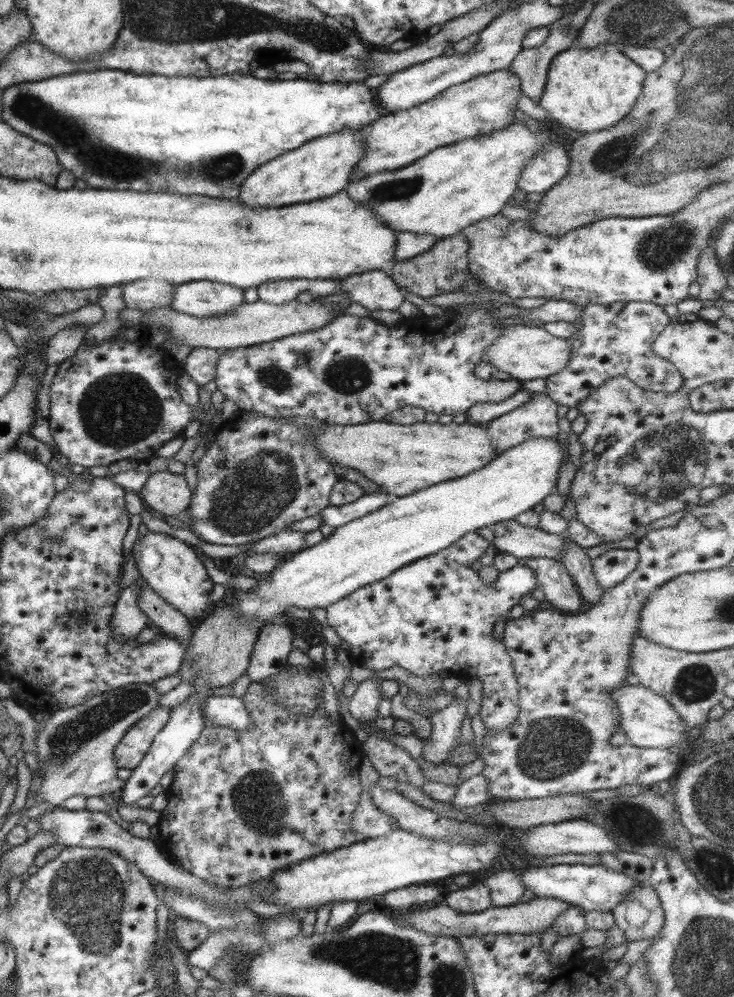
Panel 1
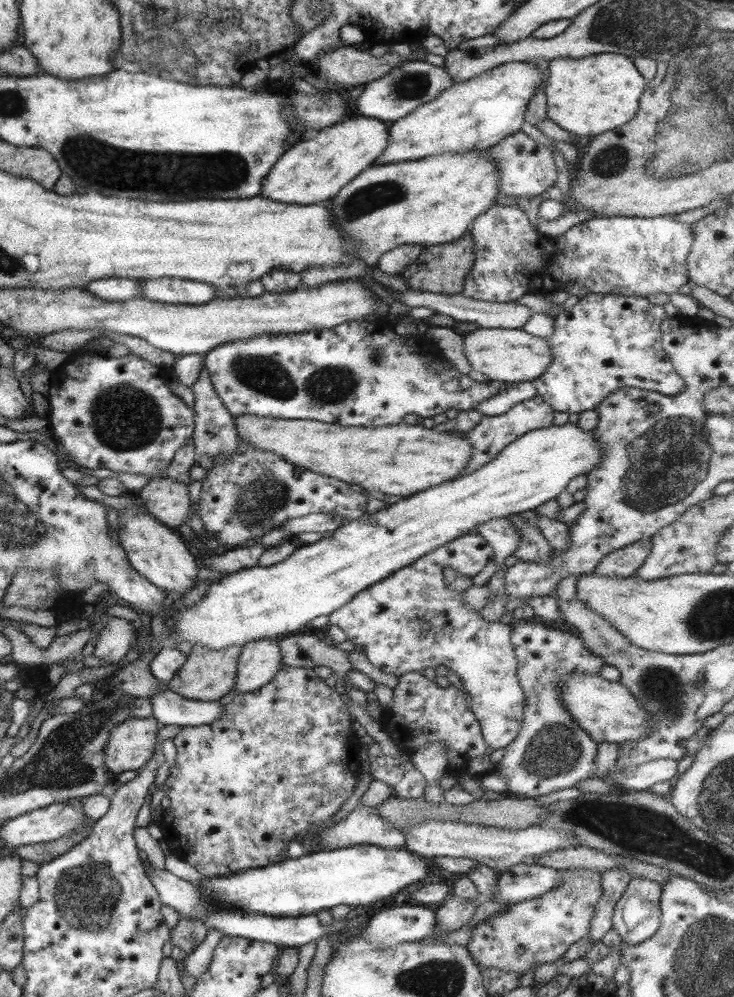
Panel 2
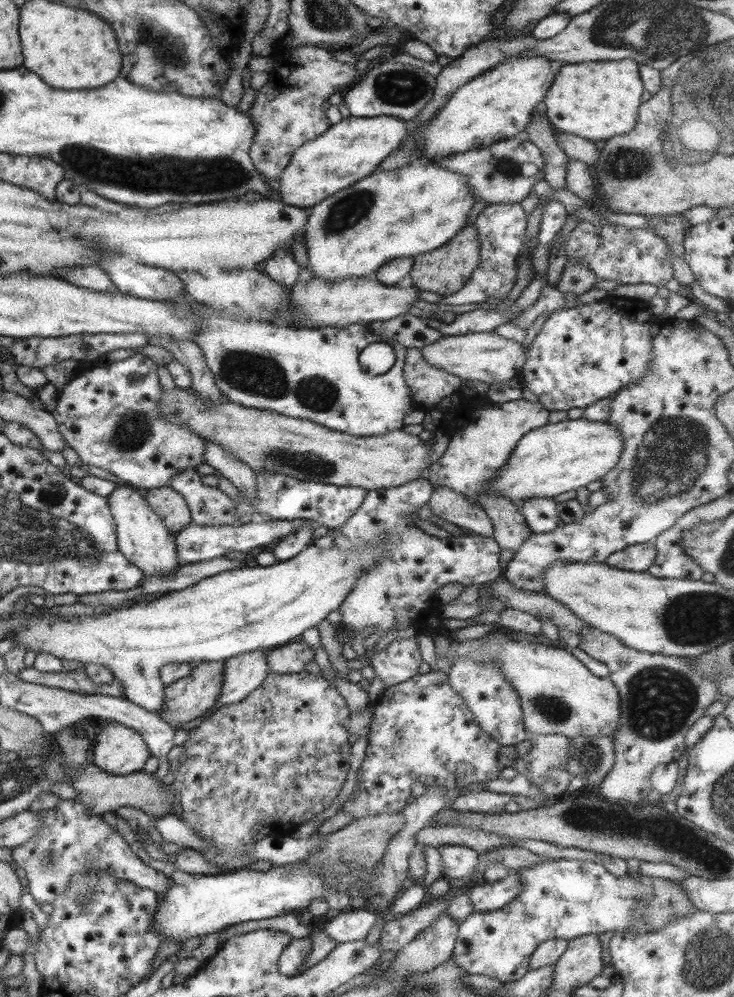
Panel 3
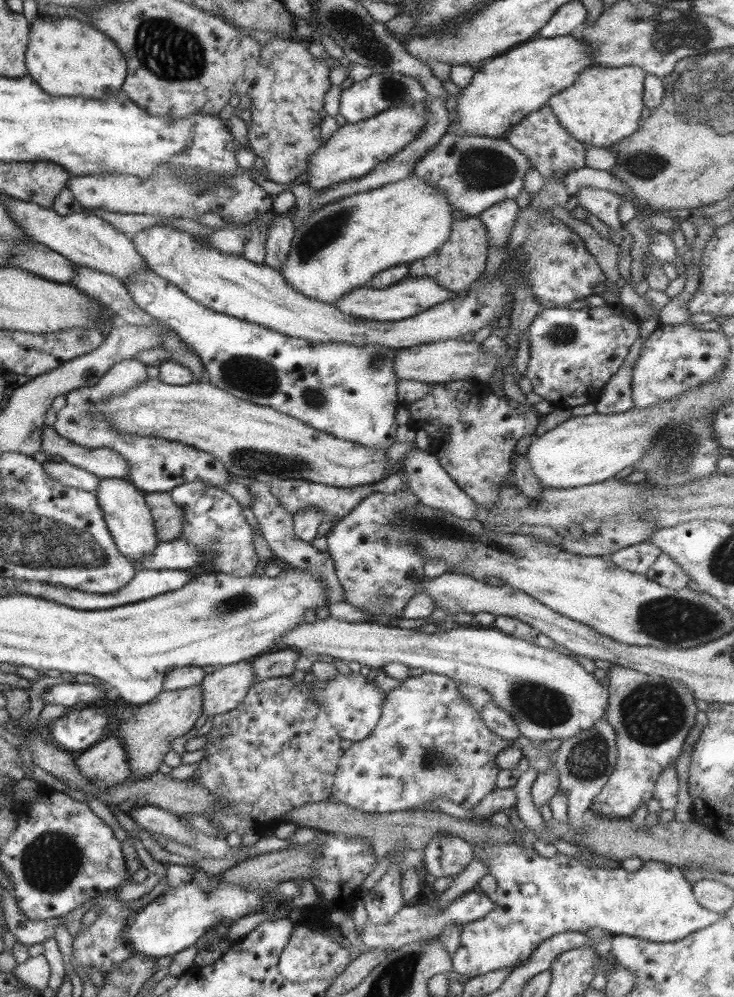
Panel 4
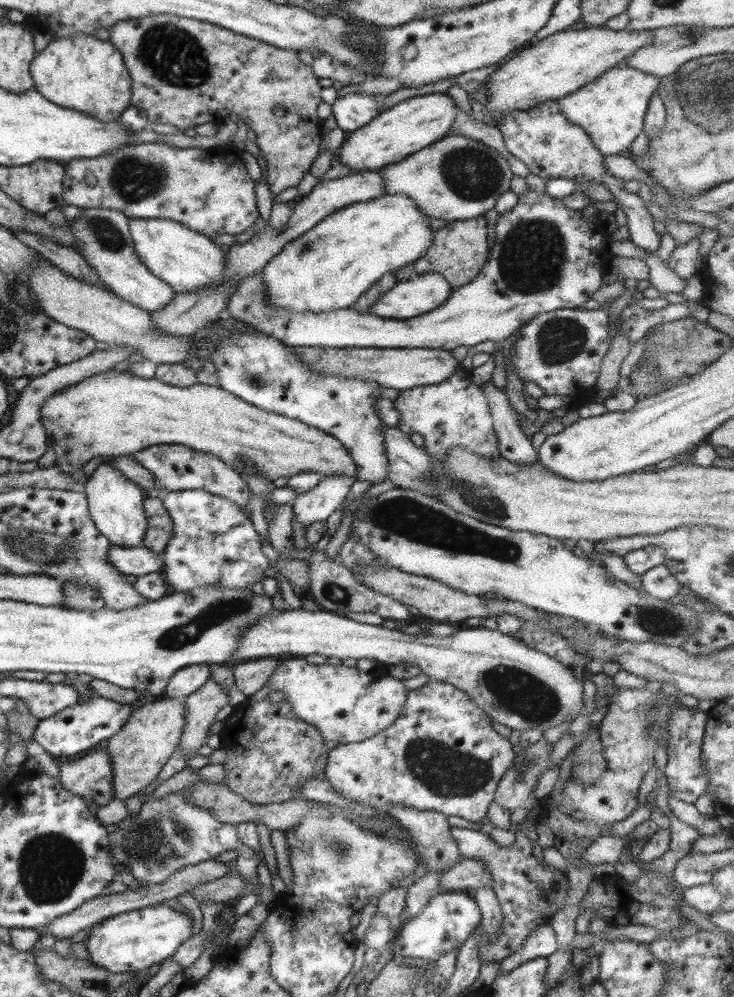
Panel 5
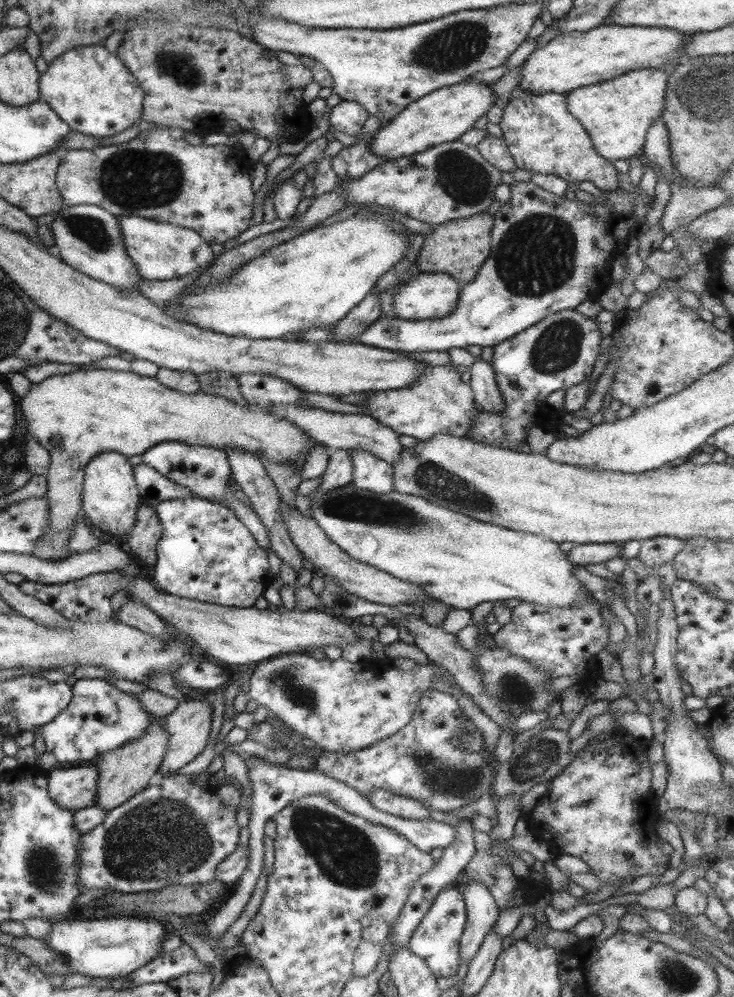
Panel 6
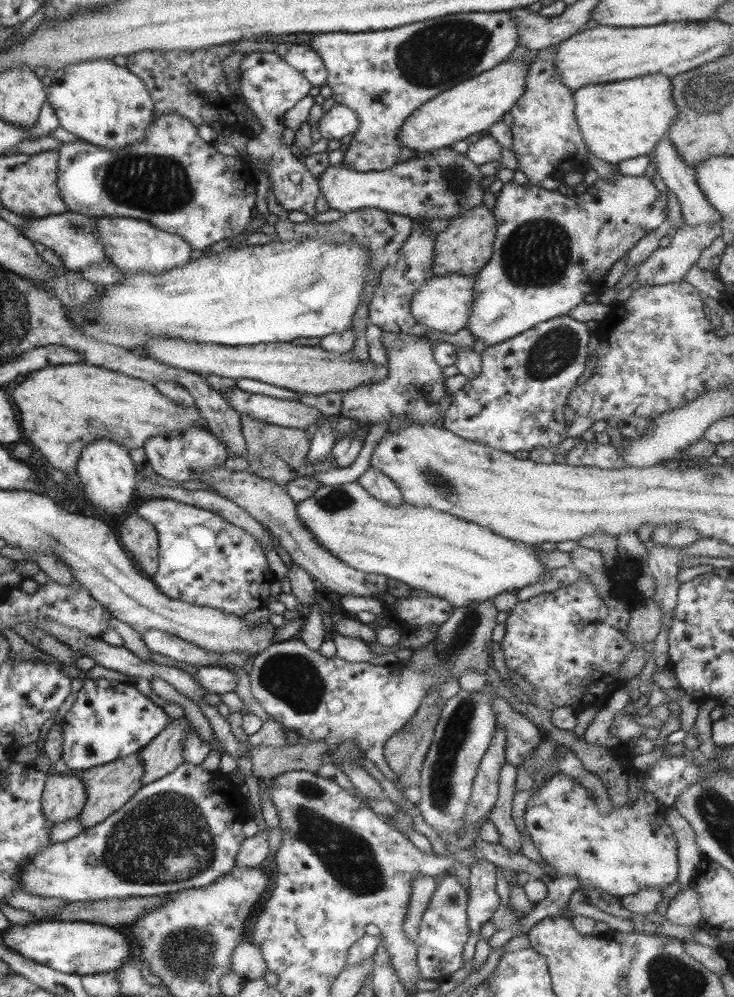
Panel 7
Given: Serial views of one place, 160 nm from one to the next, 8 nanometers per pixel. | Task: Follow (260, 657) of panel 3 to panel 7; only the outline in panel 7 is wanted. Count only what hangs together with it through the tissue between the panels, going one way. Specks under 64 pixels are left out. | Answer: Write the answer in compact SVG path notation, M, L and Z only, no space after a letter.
M183 716L170 719L168 725L138 751L139 759L143 763L143 774L140 778L142 785L169 774L179 764L184 763L182 738L189 727L191 726Z

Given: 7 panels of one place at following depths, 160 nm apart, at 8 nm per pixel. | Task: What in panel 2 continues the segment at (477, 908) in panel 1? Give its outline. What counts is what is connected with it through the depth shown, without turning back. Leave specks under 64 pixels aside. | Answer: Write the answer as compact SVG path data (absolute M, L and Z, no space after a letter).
M455 896L444 900L442 905L434 910L435 922L438 926L437 935L445 935L465 926L476 906L475 902L469 903L469 901L463 901Z

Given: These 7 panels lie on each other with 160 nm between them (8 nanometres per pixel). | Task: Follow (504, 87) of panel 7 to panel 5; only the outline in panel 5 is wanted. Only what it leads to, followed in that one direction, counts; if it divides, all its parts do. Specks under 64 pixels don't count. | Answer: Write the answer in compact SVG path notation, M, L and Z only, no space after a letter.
M447 92L409 97L379 112L365 126L347 134L347 139L343 140L335 155L350 172L377 171L447 137L458 111L455 98Z

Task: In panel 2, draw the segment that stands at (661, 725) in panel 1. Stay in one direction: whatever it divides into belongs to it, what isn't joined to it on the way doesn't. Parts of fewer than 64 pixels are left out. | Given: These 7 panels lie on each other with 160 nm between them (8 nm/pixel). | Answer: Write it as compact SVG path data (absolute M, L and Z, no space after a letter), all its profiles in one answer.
M571 671L560 684L560 703L572 721L584 730L595 744L634 741L650 727L646 712L617 681L608 681L597 674Z

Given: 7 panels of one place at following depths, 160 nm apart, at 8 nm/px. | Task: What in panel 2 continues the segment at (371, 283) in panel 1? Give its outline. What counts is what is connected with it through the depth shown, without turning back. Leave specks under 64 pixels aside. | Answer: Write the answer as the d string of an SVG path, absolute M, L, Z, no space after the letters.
M408 290L398 292L396 295L391 296L409 306L413 307L427 307L434 310L437 314L445 314L445 316L451 316L452 320L457 322L473 322L477 324L478 328L505 328L505 329L519 329L520 326L529 318L529 315L533 311L524 305L519 305L512 302L507 303L491 303L483 302L481 300L473 300L467 296L463 296L461 293L454 295L441 295L425 291Z

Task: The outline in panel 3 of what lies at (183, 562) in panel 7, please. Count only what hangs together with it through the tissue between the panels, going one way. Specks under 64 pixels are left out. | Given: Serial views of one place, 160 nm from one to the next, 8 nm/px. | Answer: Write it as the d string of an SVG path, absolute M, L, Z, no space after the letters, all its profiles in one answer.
M184 468L167 487L179 493L187 504L191 521L201 527L234 526L237 512L233 501L216 487L204 486L193 468Z

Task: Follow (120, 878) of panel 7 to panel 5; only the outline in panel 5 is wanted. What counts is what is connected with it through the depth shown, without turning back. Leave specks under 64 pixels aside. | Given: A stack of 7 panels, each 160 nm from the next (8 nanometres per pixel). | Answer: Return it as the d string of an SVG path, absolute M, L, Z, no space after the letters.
M171 793L162 797L140 803L139 812L127 813L114 824L115 831L107 835L108 854L116 866L117 873L121 868L129 868L131 876L139 882L161 884L172 872L185 866L193 866L206 860L214 859L219 852L234 849L237 851L233 869L245 881L245 892L232 907L234 921L221 936L214 936L207 942L197 960L183 969L186 981L198 981L205 976L213 964L209 957L220 944L227 945L228 934L233 930L237 918L241 917L257 904L258 896L254 890L258 887L256 865L262 853L241 844L236 835L235 825L216 821L206 810L192 805L183 793Z

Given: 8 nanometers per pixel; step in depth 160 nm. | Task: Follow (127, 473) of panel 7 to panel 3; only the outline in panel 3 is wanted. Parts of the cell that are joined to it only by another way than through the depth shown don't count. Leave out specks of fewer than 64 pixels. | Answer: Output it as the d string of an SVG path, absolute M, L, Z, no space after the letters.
M119 484L106 497L106 500L115 526L117 549L127 562L136 566L144 575L166 575L179 566L177 553L175 553L175 543L173 543L173 534L165 529L163 522L149 509L139 492L136 492L130 486Z

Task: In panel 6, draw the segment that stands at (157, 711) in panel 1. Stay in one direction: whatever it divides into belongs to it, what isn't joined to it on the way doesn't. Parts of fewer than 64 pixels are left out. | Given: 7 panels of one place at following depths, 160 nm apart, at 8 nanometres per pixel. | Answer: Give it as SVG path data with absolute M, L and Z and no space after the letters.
M83 764L45 773L47 796L66 810L79 810L94 805L97 773L94 766Z

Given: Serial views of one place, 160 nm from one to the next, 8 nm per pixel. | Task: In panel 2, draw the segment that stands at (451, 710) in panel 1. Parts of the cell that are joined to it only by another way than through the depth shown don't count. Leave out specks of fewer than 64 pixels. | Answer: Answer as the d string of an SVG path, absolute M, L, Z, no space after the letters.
M432 742L429 746L409 755L410 762L419 774L423 775L425 786L420 796L425 802L441 802L443 789L439 786L439 778L447 772L446 746L442 742Z

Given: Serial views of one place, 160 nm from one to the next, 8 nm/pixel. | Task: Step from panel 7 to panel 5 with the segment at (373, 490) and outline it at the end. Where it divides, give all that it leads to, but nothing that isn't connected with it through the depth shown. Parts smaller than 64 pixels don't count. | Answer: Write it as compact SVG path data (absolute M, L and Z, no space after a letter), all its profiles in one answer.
M215 331L212 336L205 339L212 340L212 354L210 354L209 361L216 370L216 382L219 388L259 410L295 419L331 435L345 447L353 459L355 480L367 482L369 490L372 486L379 485L389 478L389 464L384 453L382 439L384 424L377 418L371 406L374 400L381 398L378 396L381 386L376 382L357 378L341 378L338 374L337 376L317 374L314 370L306 368L298 356L295 356L285 344L273 337Z

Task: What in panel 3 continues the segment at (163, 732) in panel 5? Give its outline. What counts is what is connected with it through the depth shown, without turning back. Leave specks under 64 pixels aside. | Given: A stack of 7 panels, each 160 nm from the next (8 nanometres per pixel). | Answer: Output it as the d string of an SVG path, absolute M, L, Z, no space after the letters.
M223 661L199 662L185 678L180 678L171 684L164 685L160 717L167 726L176 730L180 724L189 722L193 718L199 718L215 704L222 683L222 666Z

